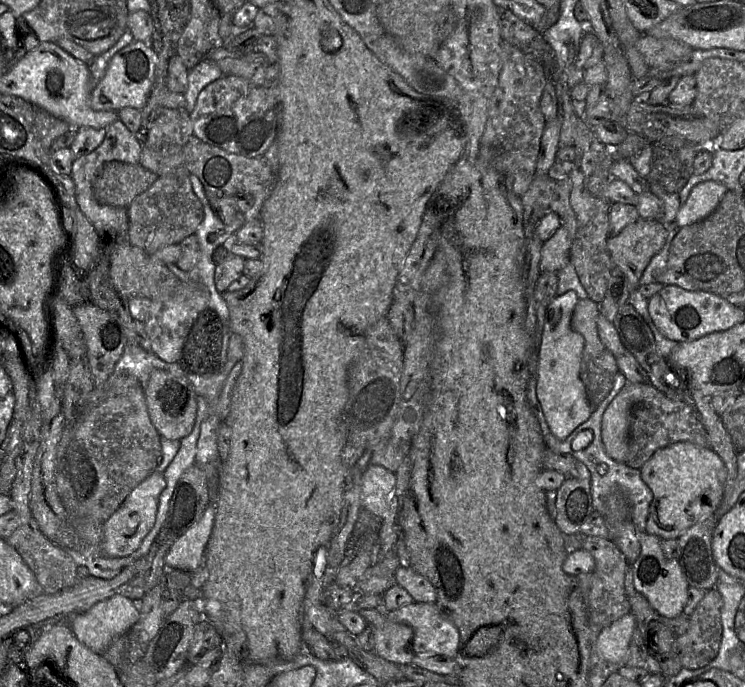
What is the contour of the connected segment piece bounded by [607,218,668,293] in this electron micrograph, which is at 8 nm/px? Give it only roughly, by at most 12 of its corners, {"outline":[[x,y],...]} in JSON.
{"outline":[[644,220],[608,238],[615,268],[630,293],[638,288],[652,257],[662,249],[668,228]]}

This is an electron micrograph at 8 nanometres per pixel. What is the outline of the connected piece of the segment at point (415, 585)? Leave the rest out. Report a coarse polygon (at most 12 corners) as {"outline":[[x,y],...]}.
{"outline":[[406,563],[394,583],[415,603],[435,603],[435,587]]}

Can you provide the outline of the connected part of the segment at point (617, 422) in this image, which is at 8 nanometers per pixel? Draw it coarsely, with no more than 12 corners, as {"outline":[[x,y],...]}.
{"outline":[[625,383],[605,410],[601,438],[609,457],[620,463],[629,453],[635,406]]}

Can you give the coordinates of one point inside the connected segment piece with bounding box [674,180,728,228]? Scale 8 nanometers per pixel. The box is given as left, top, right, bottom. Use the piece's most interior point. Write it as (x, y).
(704, 197)

